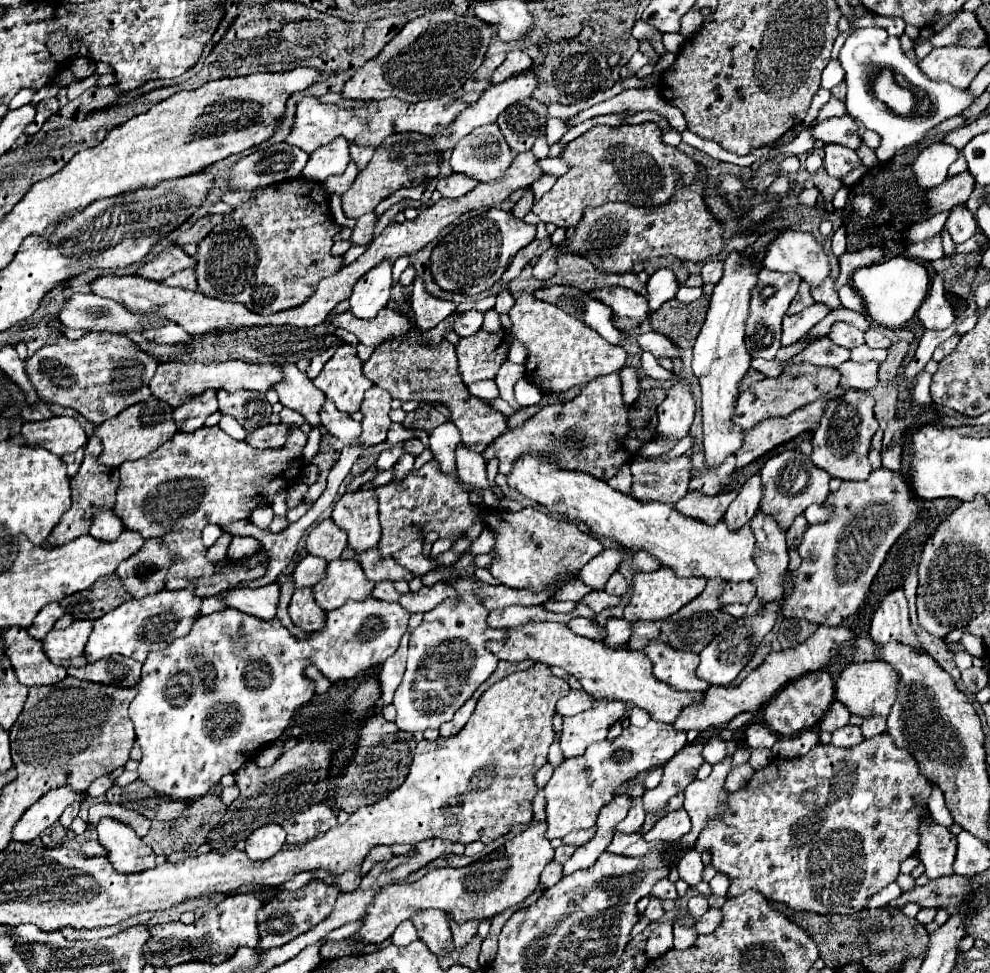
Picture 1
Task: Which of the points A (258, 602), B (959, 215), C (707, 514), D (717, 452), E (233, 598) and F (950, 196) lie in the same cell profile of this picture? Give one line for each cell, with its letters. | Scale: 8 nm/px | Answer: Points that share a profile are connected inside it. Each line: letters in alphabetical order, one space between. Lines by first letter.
A E
B
C
D
F

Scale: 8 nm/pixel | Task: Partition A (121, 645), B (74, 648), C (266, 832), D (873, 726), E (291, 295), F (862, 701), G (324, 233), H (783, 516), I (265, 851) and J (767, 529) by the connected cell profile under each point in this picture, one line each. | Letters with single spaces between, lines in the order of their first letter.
A
B
C I
D
E G
F
H
J

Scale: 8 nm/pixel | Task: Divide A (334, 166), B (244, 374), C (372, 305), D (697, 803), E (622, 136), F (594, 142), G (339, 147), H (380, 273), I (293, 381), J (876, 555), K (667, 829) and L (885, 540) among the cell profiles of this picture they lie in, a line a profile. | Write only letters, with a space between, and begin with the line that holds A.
A G
B
C H
D
E F
I
J L
K

